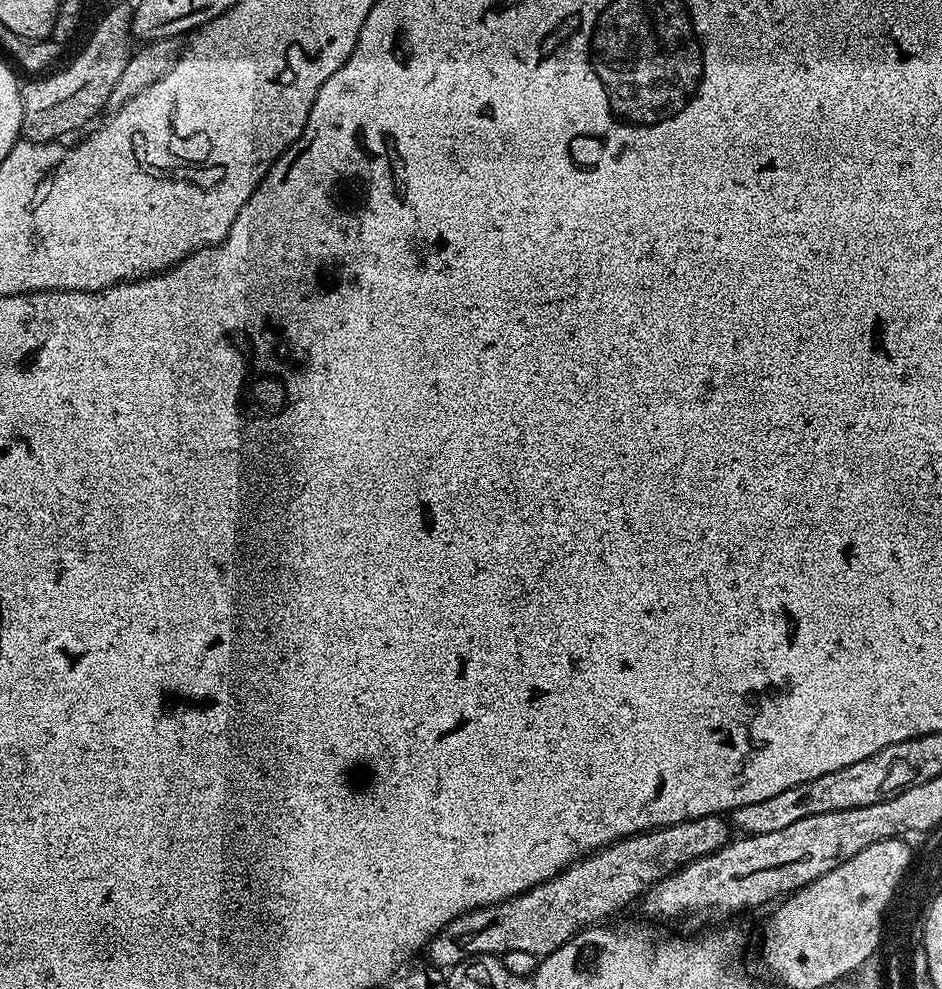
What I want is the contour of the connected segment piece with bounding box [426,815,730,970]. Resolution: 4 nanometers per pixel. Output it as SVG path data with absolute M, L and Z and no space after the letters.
M723 815L703 816L678 822L674 826L640 832L624 840L615 840L613 844L607 844L605 848L583 856L581 860L558 873L553 880L536 884L530 890L497 904L488 904L484 908L463 912L445 928L438 930L435 938L428 943L427 959L441 970L451 970L461 960L471 956L503 957L504 953L510 950L526 950L526 954L534 954L538 958L549 956L551 952L568 943L577 932L589 926L599 925L607 921L604 919L614 915L619 908L626 907L634 900L639 901L653 884L664 880L680 868L685 868L690 862L706 858L706 854L714 854L718 849L725 848L730 842L728 832L730 833L730 824Z

